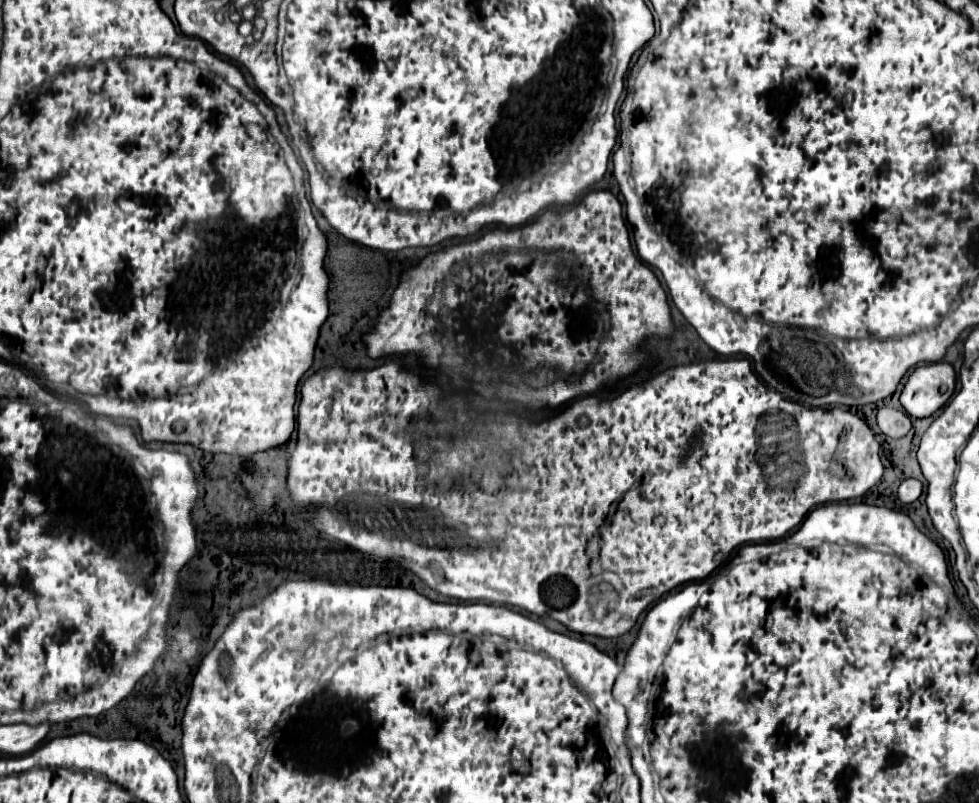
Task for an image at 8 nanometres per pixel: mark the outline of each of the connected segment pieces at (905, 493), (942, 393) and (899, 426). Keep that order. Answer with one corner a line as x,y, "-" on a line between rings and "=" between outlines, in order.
908,478
900,484
898,488
898,498
904,502
904,504
910,504
914,500
918,500
922,494
922,482
920,480
914,480
914,478
=
934,362
916,368
900,396
904,410
910,416
924,418
940,410
956,388
956,372
948,362
=
882,408
878,412
878,426
888,438
896,438
896,440
904,438
912,430
910,416
906,412
894,410
894,408

